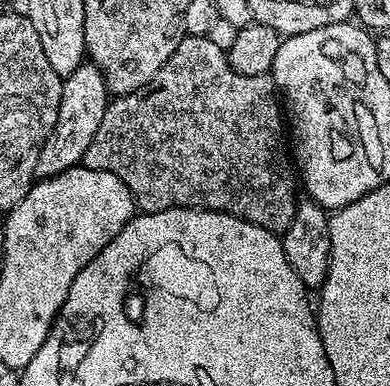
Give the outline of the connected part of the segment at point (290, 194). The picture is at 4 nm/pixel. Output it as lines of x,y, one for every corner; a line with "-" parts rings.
184,34
182,41
173,49
173,57
157,69
157,73
141,89
137,89
128,95
112,98
105,109
105,117
97,125
97,133
93,133
93,141
89,141
89,149
85,149
85,157
82,166
98,171
113,173
113,177
121,177
129,189
129,193
135,199
135,206
142,214
157,213
174,207
190,207
192,209
206,209
209,211
223,211
238,219
249,221
253,225
261,225
261,229
282,233
289,229
293,222
293,213
297,202
297,171
293,166
289,147
283,144
283,131
285,135
285,111
281,106
281,96
275,86
275,80
270,74
246,75
237,73
229,65
226,51
217,49
213,41
205,35

